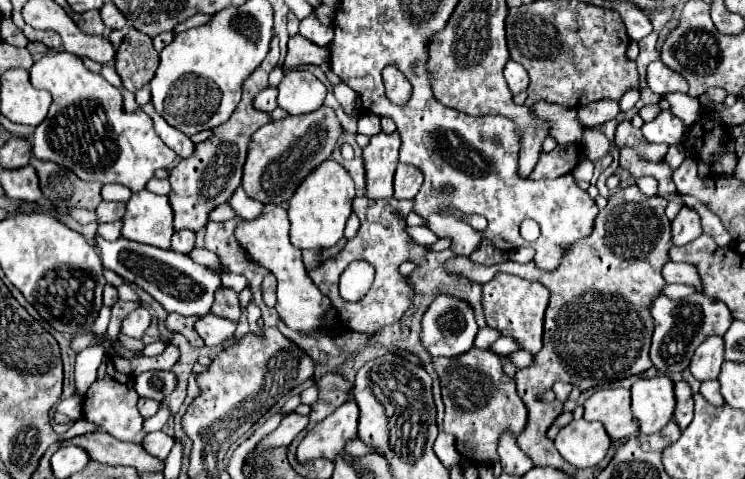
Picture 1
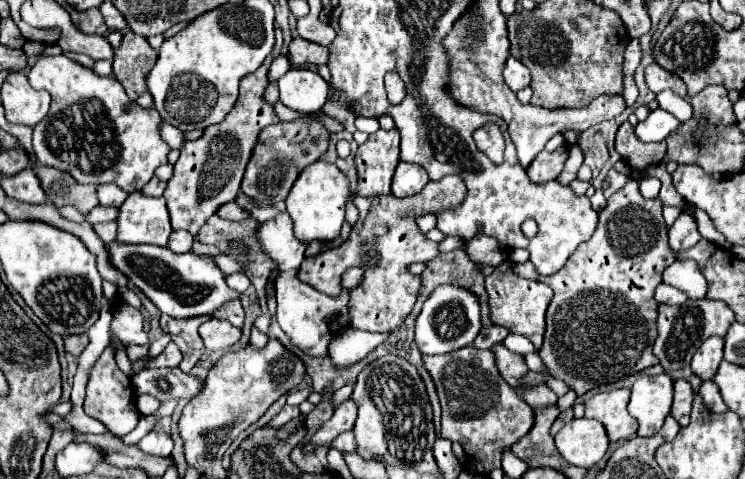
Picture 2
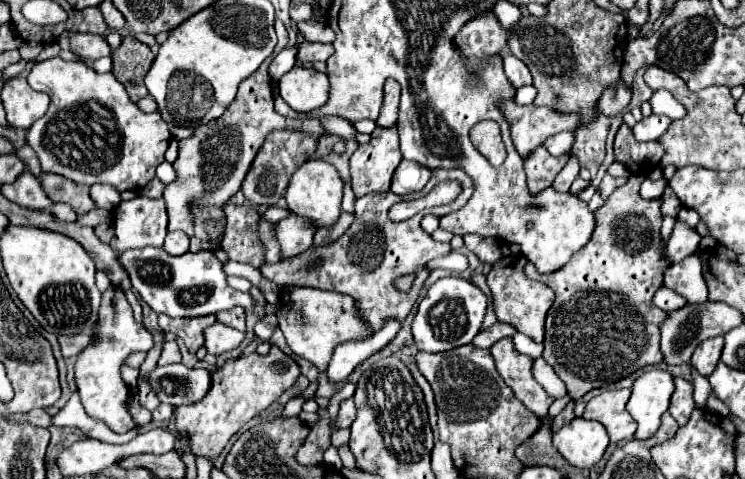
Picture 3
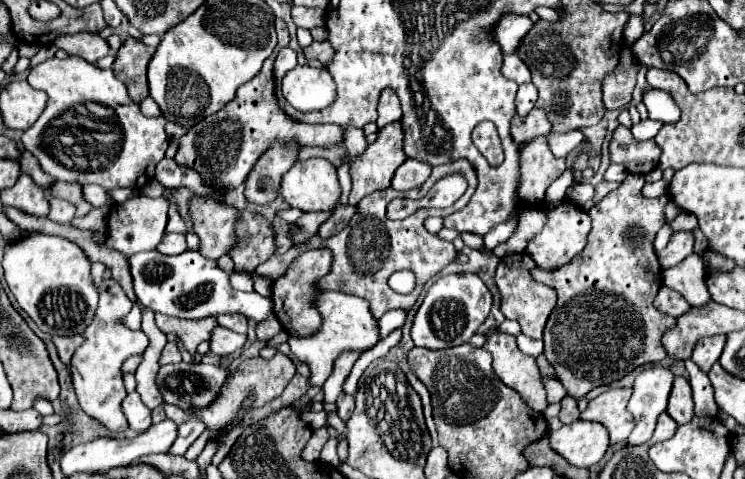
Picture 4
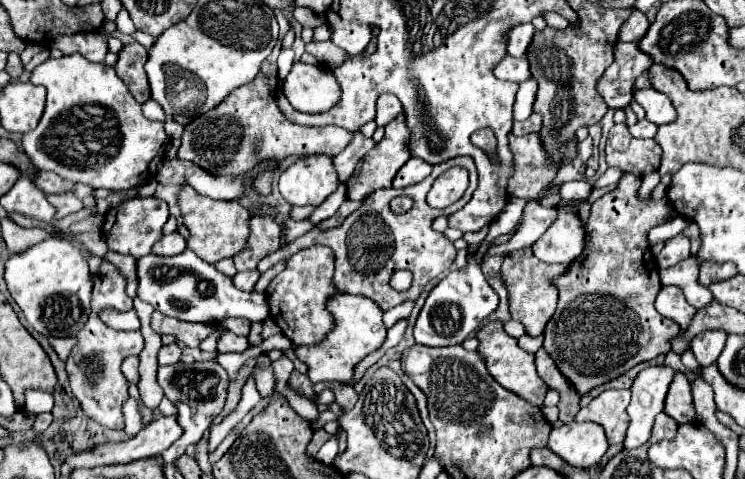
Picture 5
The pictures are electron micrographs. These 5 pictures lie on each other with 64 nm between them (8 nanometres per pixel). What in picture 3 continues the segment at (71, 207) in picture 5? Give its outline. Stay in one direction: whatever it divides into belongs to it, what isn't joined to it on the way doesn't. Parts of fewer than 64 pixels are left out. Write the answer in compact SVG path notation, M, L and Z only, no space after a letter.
M54 204L54 206L52 206L52 214L54 214L56 218L64 220L64 222L74 222L74 220L78 218L76 212L74 212L68 204Z

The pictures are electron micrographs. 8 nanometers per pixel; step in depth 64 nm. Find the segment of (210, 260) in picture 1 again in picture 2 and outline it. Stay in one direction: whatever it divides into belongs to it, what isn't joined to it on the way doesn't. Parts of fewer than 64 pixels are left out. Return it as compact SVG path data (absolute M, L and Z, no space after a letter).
M224 254L218 255L214 257L215 263L219 267L219 269L223 272L223 274L228 275L234 272L243 272L243 266L238 264L233 258L230 256L226 256Z

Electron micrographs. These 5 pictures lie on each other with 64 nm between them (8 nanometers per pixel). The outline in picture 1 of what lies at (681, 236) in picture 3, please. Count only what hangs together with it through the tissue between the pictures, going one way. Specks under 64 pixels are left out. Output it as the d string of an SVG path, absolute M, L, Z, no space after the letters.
M682 206L678 216L672 220L672 240L674 240L674 244L676 246L690 244L700 234L702 234L702 226L700 226L698 212L694 208Z

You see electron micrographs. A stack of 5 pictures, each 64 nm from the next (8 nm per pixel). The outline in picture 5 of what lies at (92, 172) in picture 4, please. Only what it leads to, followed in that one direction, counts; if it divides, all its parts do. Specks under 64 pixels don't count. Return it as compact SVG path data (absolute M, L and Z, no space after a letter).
M80 54L48 58L40 66L32 70L30 82L36 86L44 86L48 90L48 100L40 124L36 130L26 132L22 136L22 148L40 170L56 172L60 178L70 182L84 182L94 188L108 190L130 190L140 184L140 176L150 170L154 174L154 166L164 158L164 150L168 144L168 136L164 132L162 122L152 122L144 118L142 106L132 98L128 86L116 76L112 66L88 62Z

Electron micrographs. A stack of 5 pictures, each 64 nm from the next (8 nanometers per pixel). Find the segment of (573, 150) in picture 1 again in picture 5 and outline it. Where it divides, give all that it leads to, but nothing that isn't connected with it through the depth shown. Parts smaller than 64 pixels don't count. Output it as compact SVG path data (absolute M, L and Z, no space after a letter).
M528 134L528 136L508 136L510 138L510 150L514 154L514 176L508 182L508 192L516 198L528 198L536 200L544 194L544 190L554 182L558 174L558 160L552 160L544 146L540 144L540 134Z

